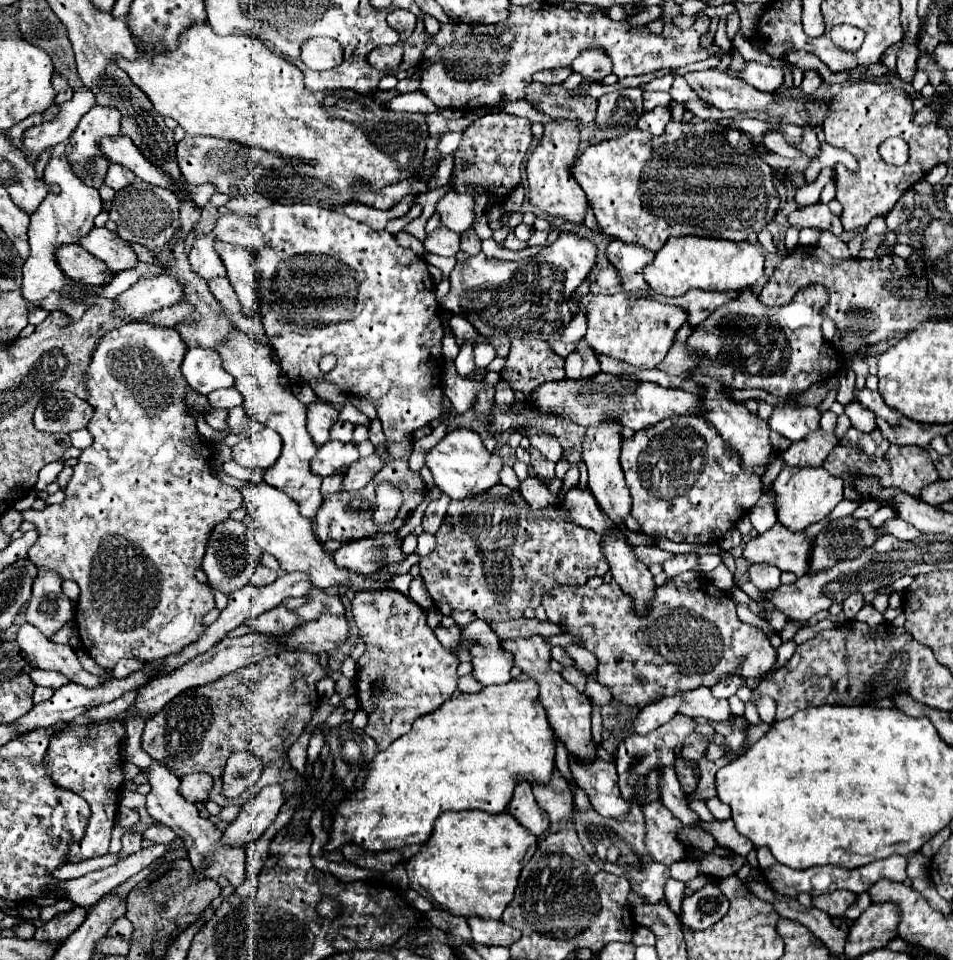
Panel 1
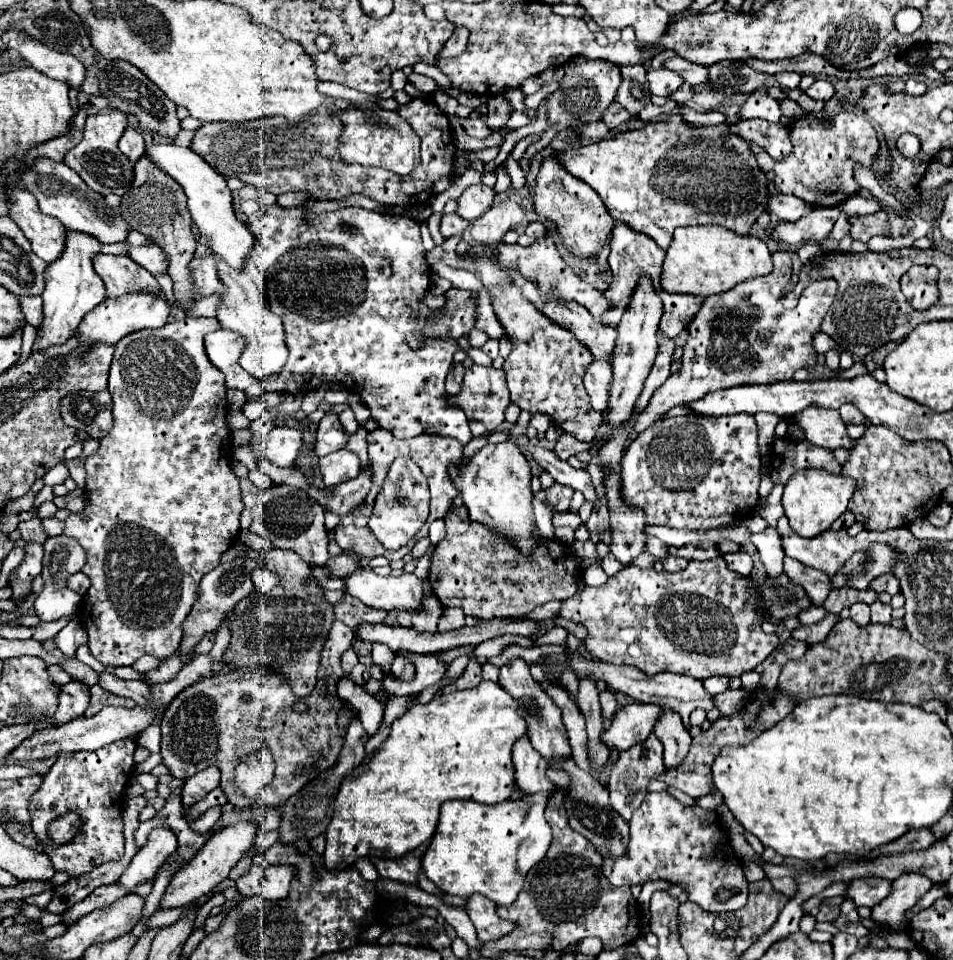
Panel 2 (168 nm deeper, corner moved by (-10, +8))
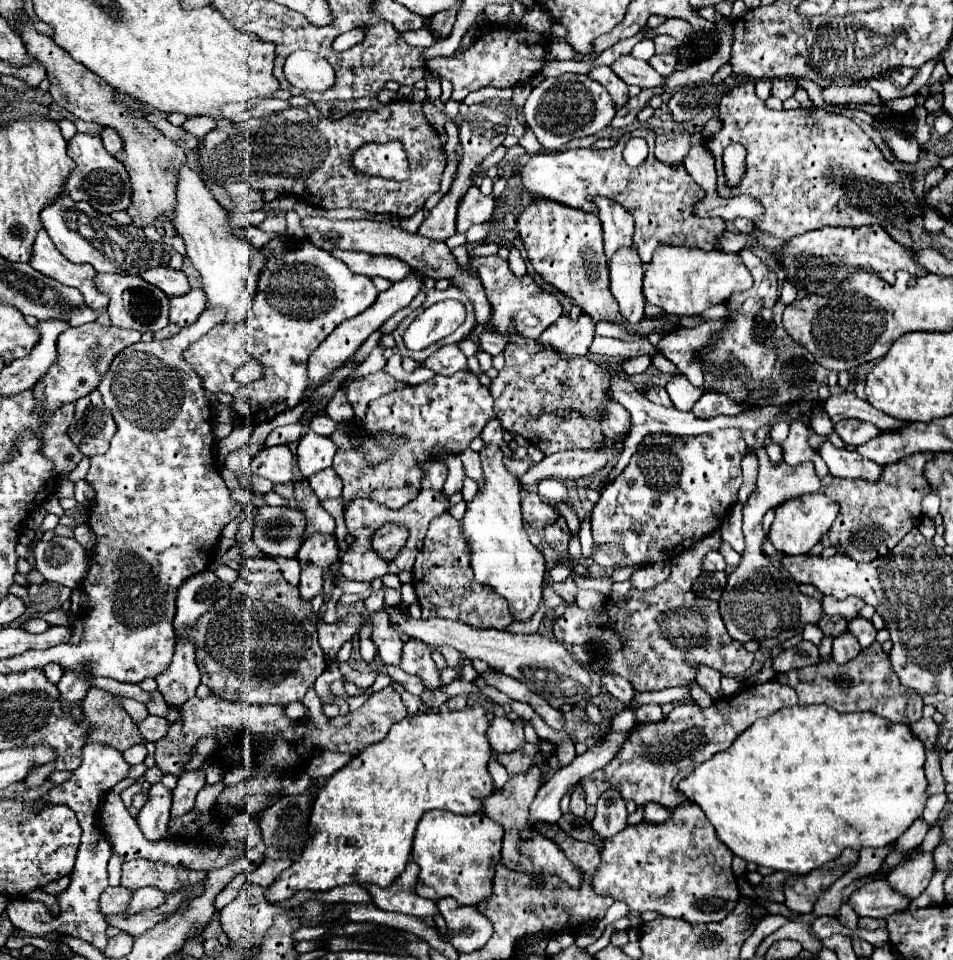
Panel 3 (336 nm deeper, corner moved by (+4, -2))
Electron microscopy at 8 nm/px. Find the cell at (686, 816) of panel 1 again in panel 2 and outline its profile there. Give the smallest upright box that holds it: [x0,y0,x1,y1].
[653,705,691,769]

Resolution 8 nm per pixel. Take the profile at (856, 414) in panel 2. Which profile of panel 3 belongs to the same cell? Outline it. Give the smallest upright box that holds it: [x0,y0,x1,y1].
[835,419,879,445]

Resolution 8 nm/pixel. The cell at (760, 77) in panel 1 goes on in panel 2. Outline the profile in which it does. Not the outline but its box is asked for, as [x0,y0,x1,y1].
[775,73,801,89]

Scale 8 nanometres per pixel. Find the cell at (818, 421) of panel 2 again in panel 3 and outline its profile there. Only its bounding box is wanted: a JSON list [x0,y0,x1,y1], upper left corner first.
[817,439,883,481]

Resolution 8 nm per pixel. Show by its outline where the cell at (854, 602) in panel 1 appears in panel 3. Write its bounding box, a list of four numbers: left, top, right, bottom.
[833,631,861,663]

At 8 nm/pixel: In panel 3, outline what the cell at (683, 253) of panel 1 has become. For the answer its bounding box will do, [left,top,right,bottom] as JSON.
[643,245,753,317]

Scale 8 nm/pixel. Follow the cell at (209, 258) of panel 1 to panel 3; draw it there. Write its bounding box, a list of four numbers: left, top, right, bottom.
[169,287,207,327]

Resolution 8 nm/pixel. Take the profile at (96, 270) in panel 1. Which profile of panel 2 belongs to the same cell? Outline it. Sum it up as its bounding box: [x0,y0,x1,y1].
[93,255,163,299]

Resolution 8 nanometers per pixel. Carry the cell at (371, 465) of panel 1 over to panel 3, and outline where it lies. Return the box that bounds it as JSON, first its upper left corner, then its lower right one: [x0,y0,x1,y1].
[297,535,339,569]

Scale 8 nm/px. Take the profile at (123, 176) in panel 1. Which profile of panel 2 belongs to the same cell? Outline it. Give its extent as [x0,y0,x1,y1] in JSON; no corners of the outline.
[119,127,145,161]

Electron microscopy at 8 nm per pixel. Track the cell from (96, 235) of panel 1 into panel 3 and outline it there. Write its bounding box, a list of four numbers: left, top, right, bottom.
[139,267,189,297]

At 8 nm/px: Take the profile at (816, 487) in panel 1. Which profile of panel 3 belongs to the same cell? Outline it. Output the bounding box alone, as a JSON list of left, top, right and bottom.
[769,493,837,555]

